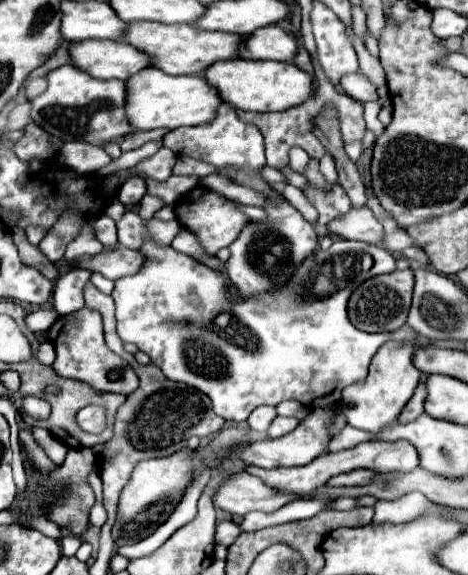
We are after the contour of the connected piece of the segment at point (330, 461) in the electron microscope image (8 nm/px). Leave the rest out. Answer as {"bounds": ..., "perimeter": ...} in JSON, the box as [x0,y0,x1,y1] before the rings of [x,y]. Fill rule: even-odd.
{"bounds":[247,440,419,500],"perimeter":[[[371,440],[371,442],[363,442],[351,450],[341,450],[335,454],[323,454],[321,458],[315,458],[313,462],[305,464],[305,466],[295,466],[295,468],[259,468],[259,466],[249,466],[247,472],[253,476],[259,476],[261,480],[265,480],[265,484],[273,486],[275,490],[281,492],[289,492],[289,494],[297,494],[303,500],[309,500],[315,492],[317,486],[325,484],[331,476],[343,474],[343,472],[351,472],[357,468],[367,468],[373,472],[411,472],[419,466],[419,454],[413,448],[411,442],[407,440],[397,440],[397,442],[379,442],[379,440]]]}

